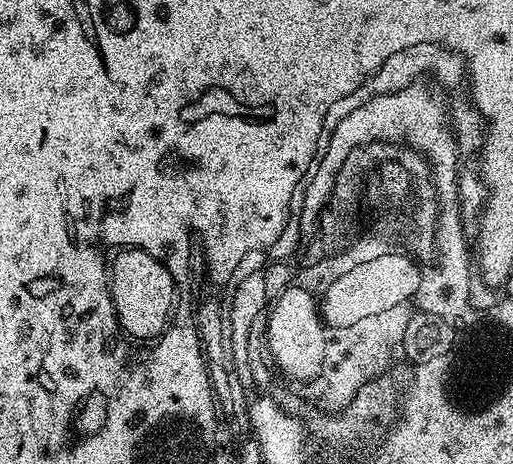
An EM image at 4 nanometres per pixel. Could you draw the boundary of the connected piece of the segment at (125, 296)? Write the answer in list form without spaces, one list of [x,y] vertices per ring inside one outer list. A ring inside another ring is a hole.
[[[122,248],[108,266],[108,285],[110,302],[114,307],[114,315],[122,327],[123,334],[135,340],[157,340],[162,337],[176,305],[174,286],[176,279],[160,260],[153,258],[148,252],[133,248]]]

